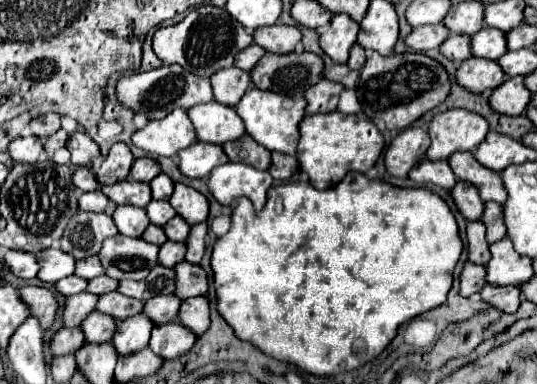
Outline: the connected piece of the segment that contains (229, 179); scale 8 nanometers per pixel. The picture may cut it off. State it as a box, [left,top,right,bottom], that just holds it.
[207,162,273,210]

